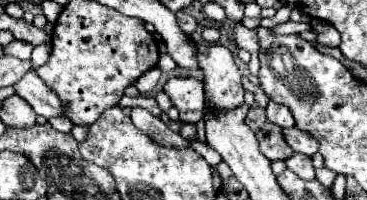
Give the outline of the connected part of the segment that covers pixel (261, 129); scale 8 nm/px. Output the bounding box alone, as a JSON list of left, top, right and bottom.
[242,76,292,160]

